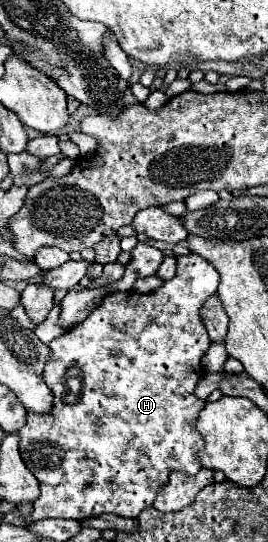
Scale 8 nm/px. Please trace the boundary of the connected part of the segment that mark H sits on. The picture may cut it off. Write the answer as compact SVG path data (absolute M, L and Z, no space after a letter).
M197 254L177 256L177 272L171 280L163 282L161 288L157 288L155 292L149 292L149 294L139 294L139 292L107 294L103 298L103 302L81 324L73 326L69 332L65 332L63 336L55 338L49 344L51 356L47 358L47 364L43 370L43 380L47 382L47 386L53 392L51 412L43 414L43 416L35 414L35 412L27 412L27 424L19 430L21 458L27 464L27 468L33 472L33 476L39 480L39 488L41 488L41 496L33 502L33 514L27 520L27 524L33 524L35 520L43 520L43 518L83 520L83 518L99 516L105 512L117 514L123 518L137 518L141 514L141 510L149 508L155 502L157 492L161 490L161 486L165 486L165 482L173 470L181 470L187 474L197 474L201 470L201 464L197 460L197 452L199 452L197 444L201 442L201 436L193 428L193 422L197 420L205 402L201 402L195 396L195 386L197 386L199 378L203 376L201 358L207 352L207 348L211 346L211 340L207 336L207 328L201 322L199 310L205 304L205 300L217 292L217 286L219 286L219 274L209 262L205 262L205 258L201 258Z

